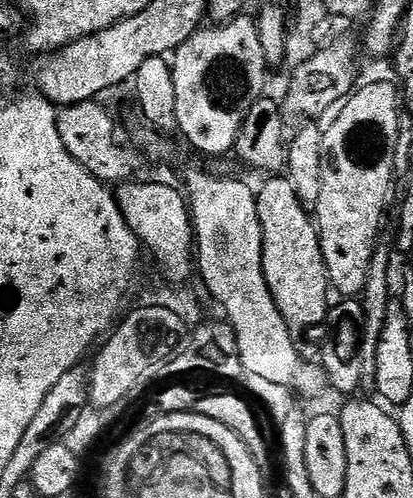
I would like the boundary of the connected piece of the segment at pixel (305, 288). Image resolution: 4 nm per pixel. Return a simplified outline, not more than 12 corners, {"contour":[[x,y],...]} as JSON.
{"contour":[[289,178],[257,191],[263,274],[291,331],[327,321],[318,227]]}

